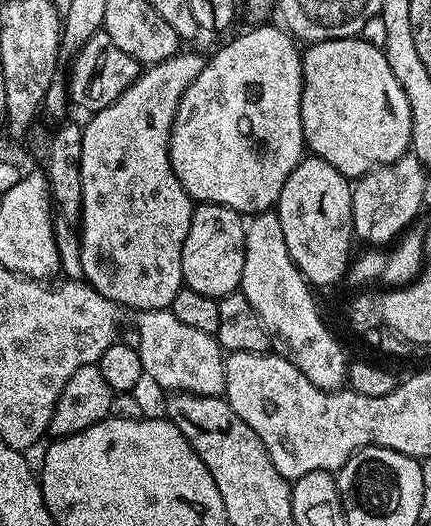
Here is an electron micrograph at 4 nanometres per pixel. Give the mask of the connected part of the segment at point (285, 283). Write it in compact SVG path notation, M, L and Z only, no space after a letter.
M279 212L255 214L245 224L244 262L239 292L250 299L250 307L254 307L269 335L271 348L294 363L294 367L298 367L298 371L302 371L302 375L314 383L314 387L336 391L345 384L349 358L344 358L339 339L320 318L320 309L312 298L313 290L308 280L302 276L294 259L290 259Z

